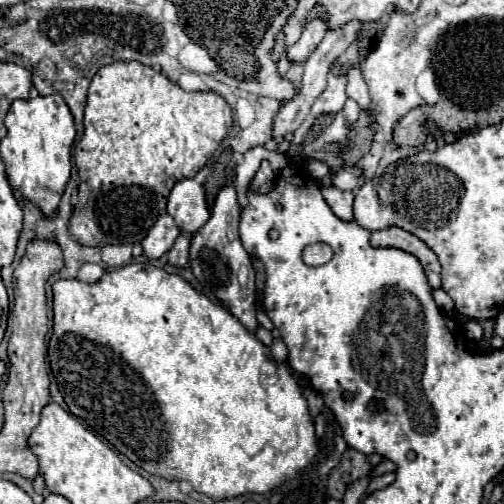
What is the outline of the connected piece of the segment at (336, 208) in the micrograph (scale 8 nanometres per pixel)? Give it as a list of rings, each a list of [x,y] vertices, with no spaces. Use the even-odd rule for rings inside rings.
[[[323,187],[321,189],[323,199],[331,207],[331,211],[343,219],[343,221],[353,221],[353,191],[341,191],[337,187]]]

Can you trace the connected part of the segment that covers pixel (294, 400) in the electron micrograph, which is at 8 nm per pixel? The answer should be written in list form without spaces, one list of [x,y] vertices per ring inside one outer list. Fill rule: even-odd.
[[[129,263],[105,275],[97,283],[83,283],[79,279],[59,279],[53,283],[53,335],[49,339],[49,365],[57,379],[59,391],[69,411],[83,419],[97,435],[107,439],[117,451],[129,457],[151,475],[165,479],[187,479],[195,491],[213,499],[229,499],[245,493],[267,493],[277,485],[293,479],[301,469],[313,463],[317,455],[317,437],[313,419],[307,413],[307,399],[301,395],[297,381],[293,379],[287,363],[273,359],[269,347],[265,347],[253,333],[249,333],[223,305],[213,303],[207,295],[199,293],[183,277],[167,273],[151,263]]]

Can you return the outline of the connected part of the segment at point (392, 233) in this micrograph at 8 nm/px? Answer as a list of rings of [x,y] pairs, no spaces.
[[[397,227],[381,229],[371,235],[371,245],[373,247],[395,247],[395,249],[415,255],[425,269],[431,289],[441,287],[441,265],[437,261],[437,255],[419,237],[413,237],[413,233],[407,233]]]

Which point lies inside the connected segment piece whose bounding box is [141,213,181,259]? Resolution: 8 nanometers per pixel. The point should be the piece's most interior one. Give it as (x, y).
(160, 239)

